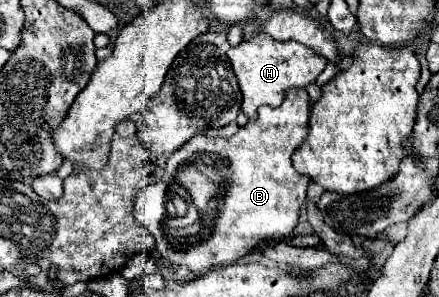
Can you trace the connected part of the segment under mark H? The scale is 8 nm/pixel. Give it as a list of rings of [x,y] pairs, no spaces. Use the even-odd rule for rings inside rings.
[[[264,31],[256,33],[252,39],[242,41],[234,49],[228,51],[228,59],[232,61],[232,69],[238,77],[238,85],[242,91],[242,111],[254,119],[256,109],[260,105],[280,105],[284,101],[284,93],[290,87],[308,87],[318,79],[318,75],[326,67],[326,59],[316,55],[314,49],[296,43],[296,41],[276,41]]]

